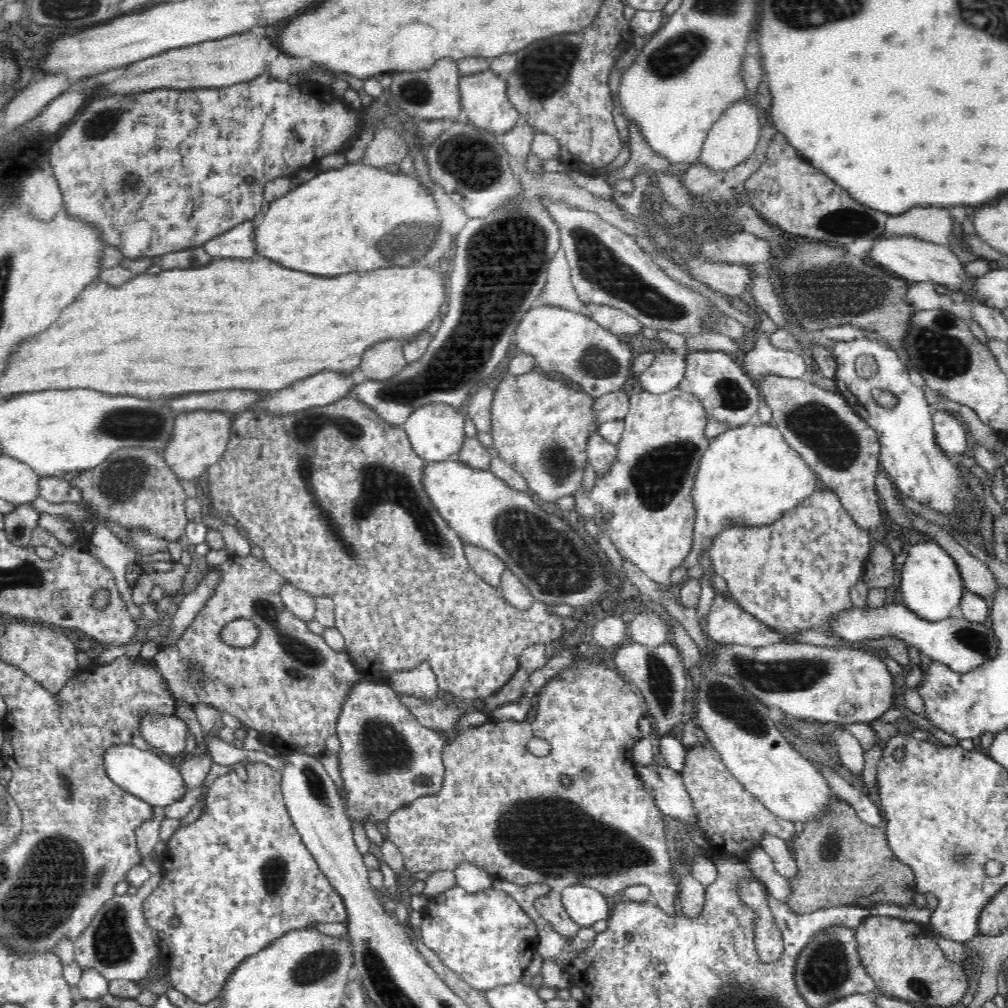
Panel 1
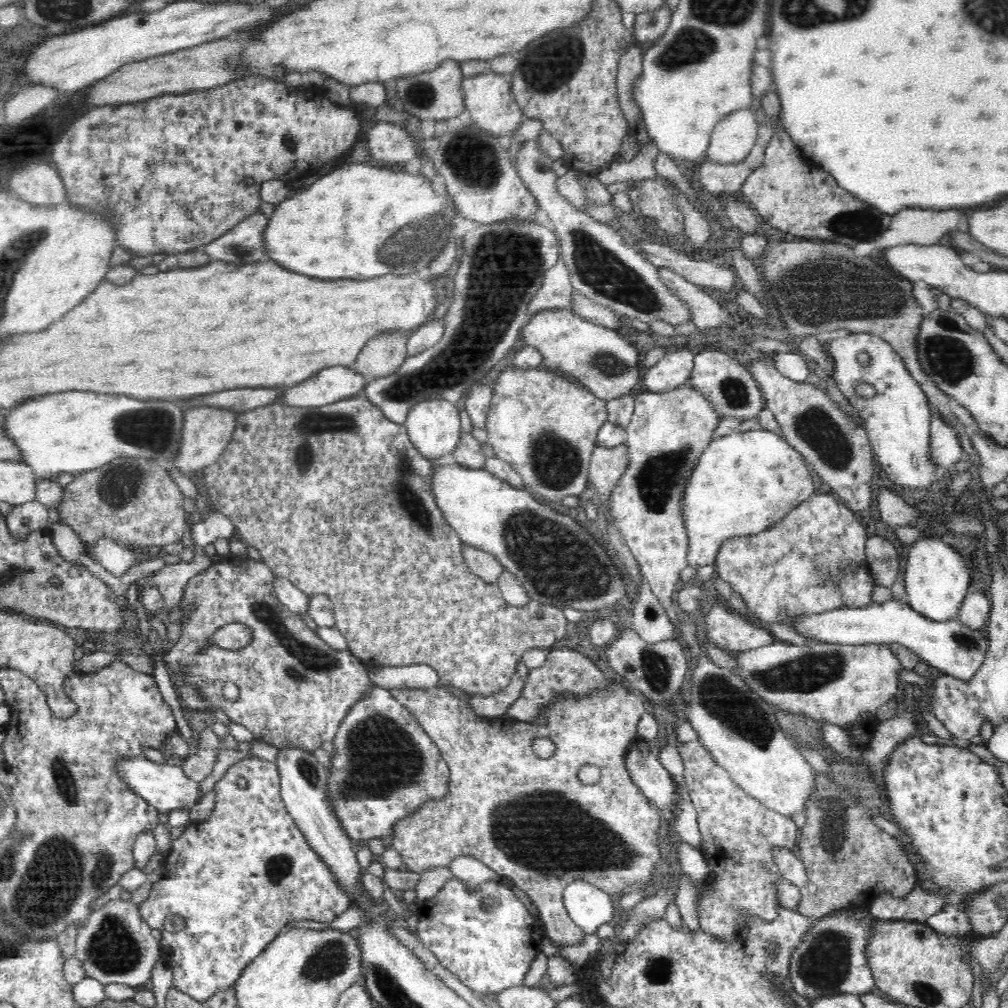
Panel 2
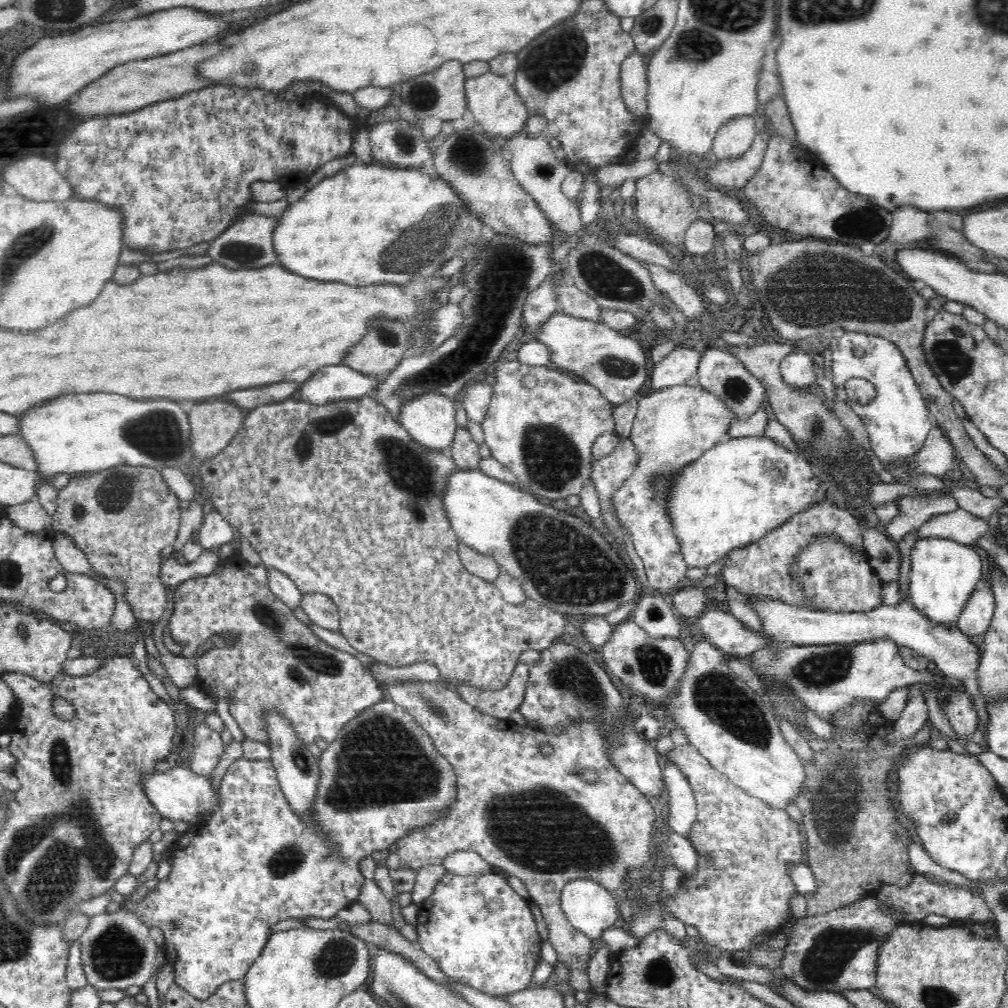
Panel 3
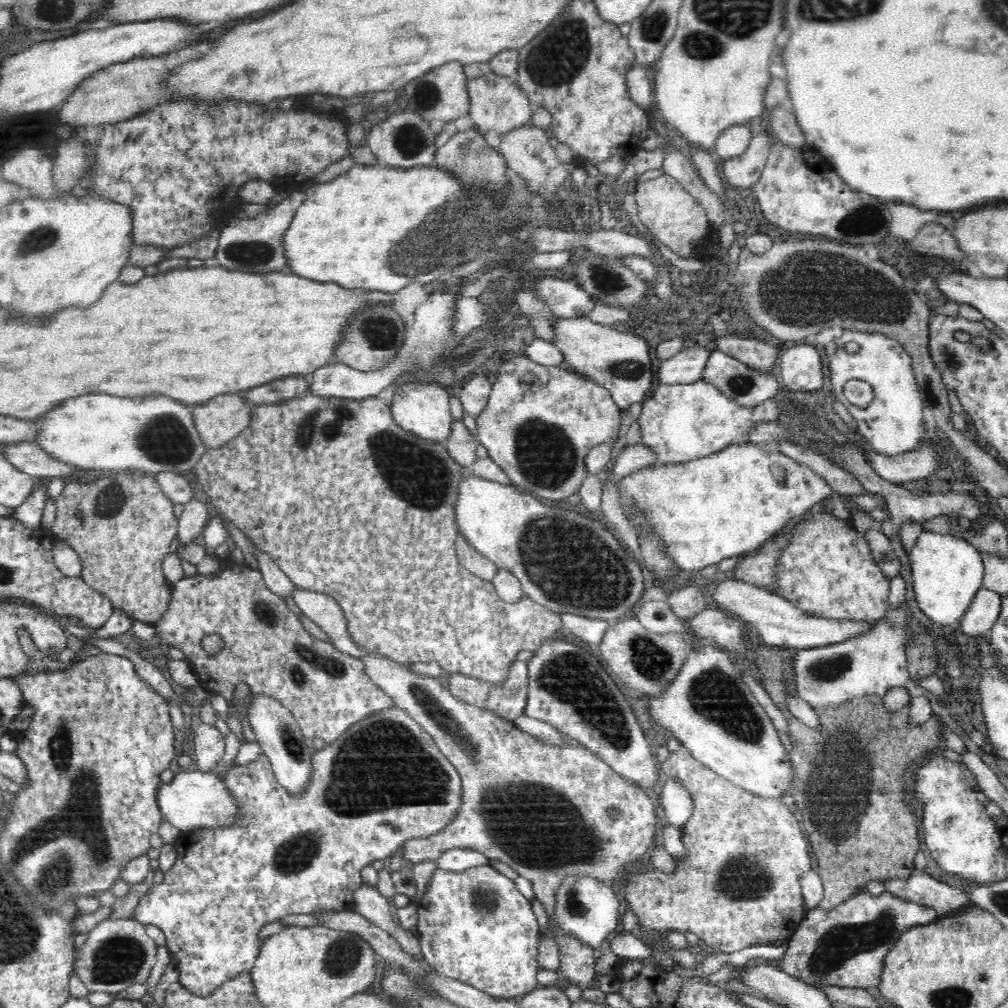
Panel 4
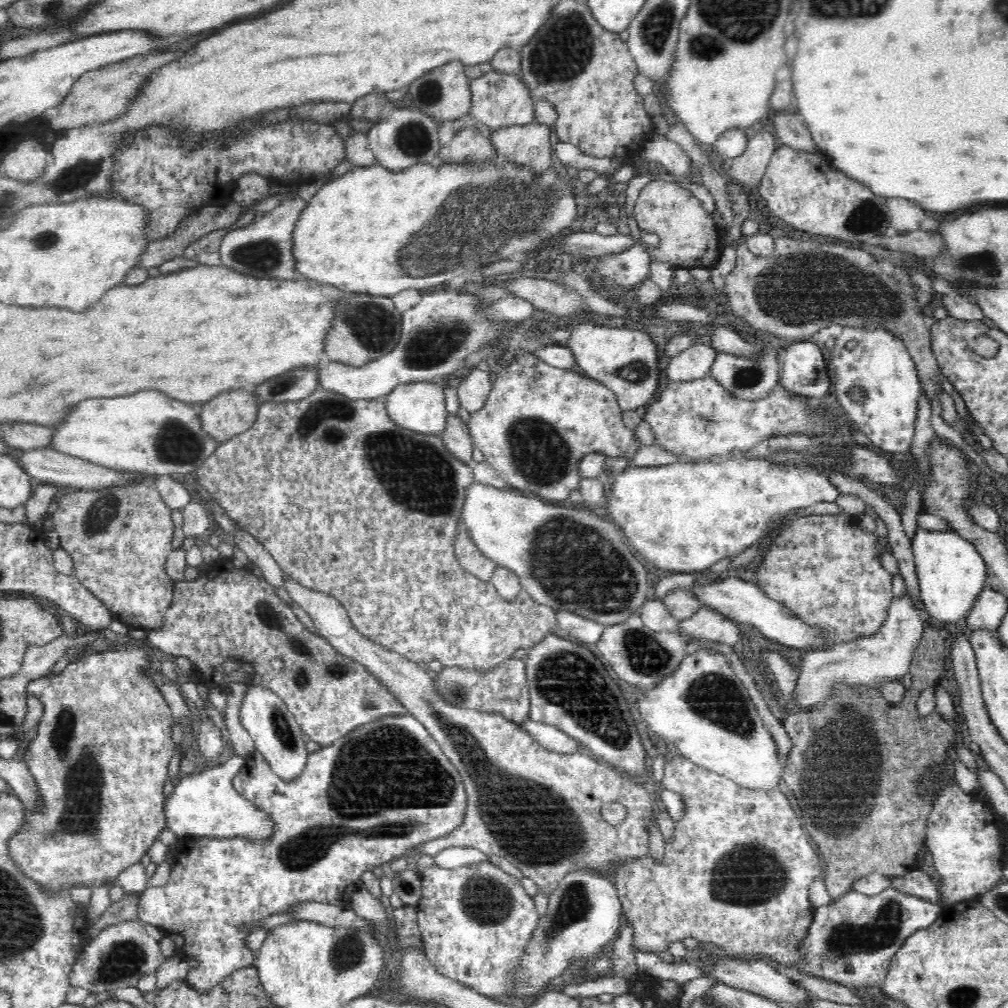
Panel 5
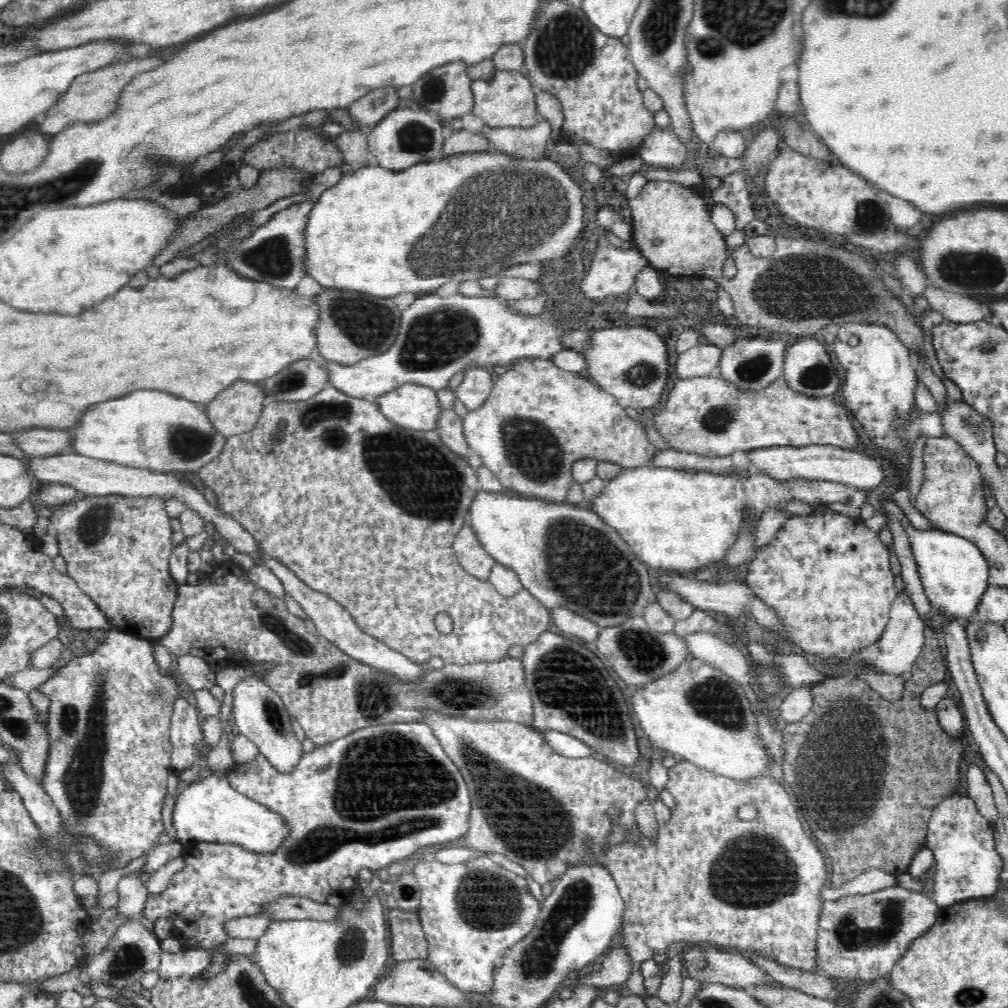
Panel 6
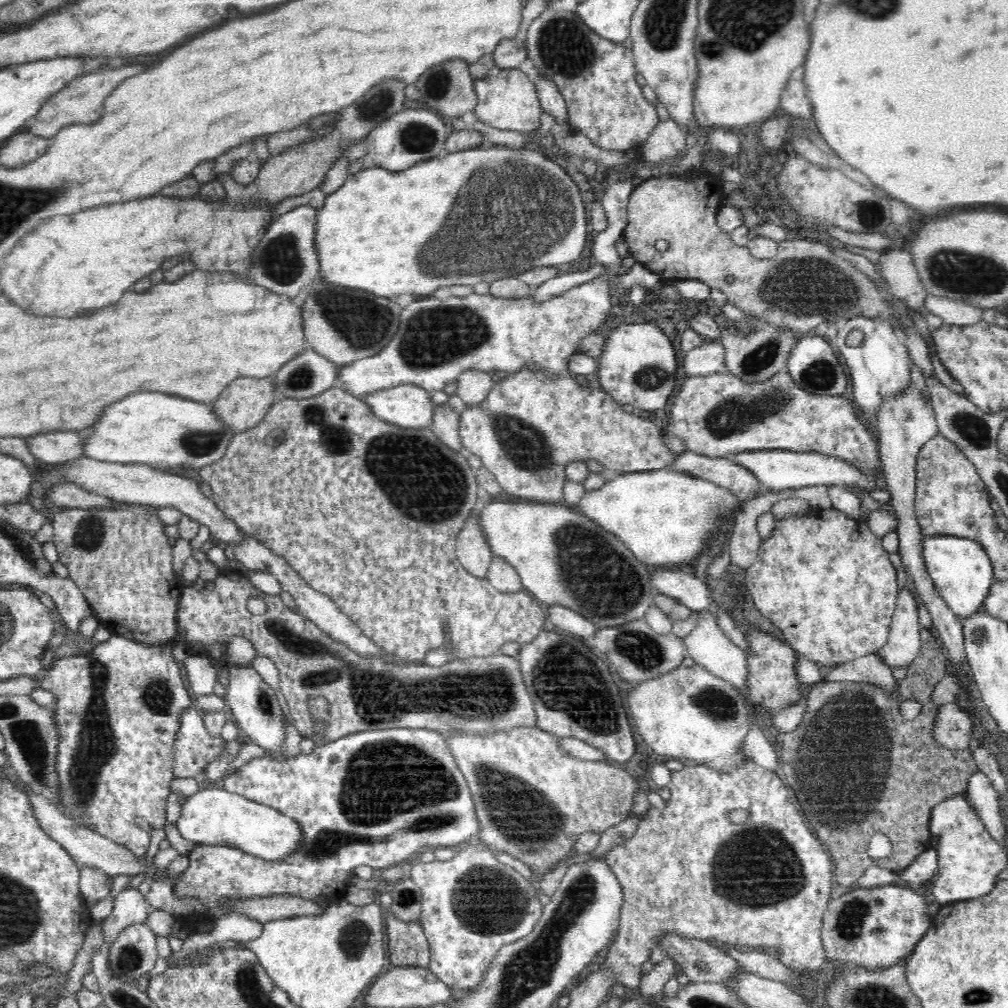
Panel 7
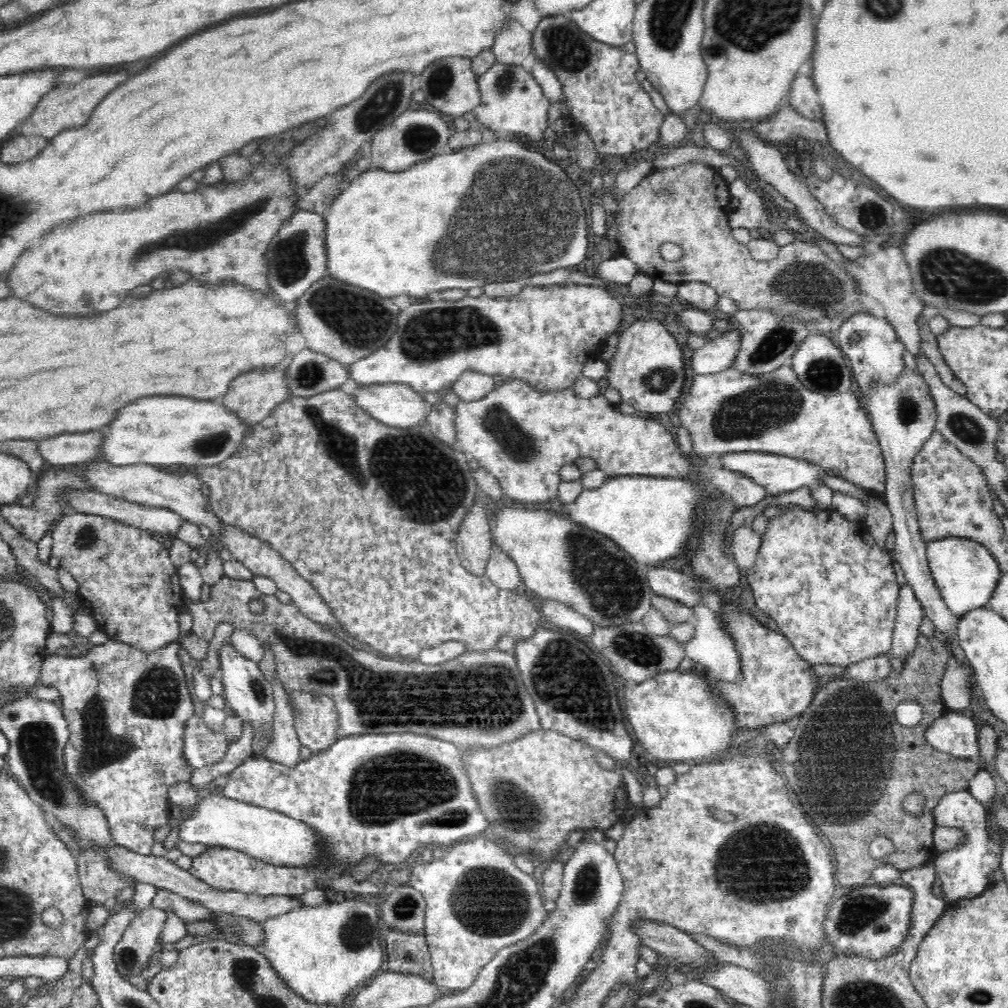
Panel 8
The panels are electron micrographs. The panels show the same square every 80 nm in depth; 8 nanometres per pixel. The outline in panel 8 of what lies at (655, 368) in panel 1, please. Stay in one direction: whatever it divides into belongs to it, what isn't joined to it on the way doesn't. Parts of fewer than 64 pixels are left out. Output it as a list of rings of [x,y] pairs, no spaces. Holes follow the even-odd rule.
[[[733,330],[714,340],[707,340],[692,354],[690,366],[698,375],[715,374],[730,368],[738,353],[742,331]]]

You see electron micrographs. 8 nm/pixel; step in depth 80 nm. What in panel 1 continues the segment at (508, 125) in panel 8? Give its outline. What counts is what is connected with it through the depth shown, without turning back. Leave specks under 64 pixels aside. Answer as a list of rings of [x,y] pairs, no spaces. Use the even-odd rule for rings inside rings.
[[[490,69],[459,78],[459,92],[462,109],[468,114],[469,123],[478,128],[486,129],[493,134],[502,135],[515,129],[521,123],[520,114],[511,104],[507,96],[507,79],[501,73]]]

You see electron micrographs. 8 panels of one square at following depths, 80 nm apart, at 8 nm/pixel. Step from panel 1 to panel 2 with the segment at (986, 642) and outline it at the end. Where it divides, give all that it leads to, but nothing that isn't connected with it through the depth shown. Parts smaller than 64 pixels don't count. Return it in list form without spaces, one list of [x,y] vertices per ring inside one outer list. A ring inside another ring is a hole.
[[[888,600],[884,604],[873,603],[864,608],[842,608],[832,610],[823,614],[798,615],[791,622],[796,622],[796,630],[810,636],[810,639],[822,640],[828,644],[850,644],[850,645],[872,645],[872,644],[888,644],[896,643],[912,650],[922,661],[941,670],[957,679],[969,681],[973,678],[976,671],[986,659],[989,648],[989,637],[986,629],[972,629],[966,625],[962,625],[958,620],[951,621],[932,621],[930,618],[924,617],[922,614],[916,613],[905,600]]]

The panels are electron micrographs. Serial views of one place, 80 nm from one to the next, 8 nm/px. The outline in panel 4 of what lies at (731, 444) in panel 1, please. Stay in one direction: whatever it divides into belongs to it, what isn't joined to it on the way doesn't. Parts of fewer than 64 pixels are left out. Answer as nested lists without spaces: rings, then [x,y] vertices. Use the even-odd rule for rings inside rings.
[[[754,442],[732,444],[718,453],[688,462],[635,470],[618,482],[618,491],[622,494],[622,504],[636,500],[646,510],[648,520],[660,530],[670,548],[670,554],[665,556],[674,561],[680,570],[689,571],[699,571],[724,558],[754,551],[764,541],[784,530],[796,517],[805,516],[813,504],[834,492],[826,479],[810,467],[796,464],[794,459],[780,454],[776,449],[772,453],[760,449]]]

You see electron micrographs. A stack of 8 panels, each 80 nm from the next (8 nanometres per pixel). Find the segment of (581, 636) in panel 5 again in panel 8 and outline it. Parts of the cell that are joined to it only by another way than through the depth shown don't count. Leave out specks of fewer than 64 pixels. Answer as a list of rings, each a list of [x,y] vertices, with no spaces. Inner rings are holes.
[[[556,600],[542,602],[541,617],[551,625],[554,624],[553,628],[567,632],[578,632],[580,636],[591,636],[592,628],[596,627],[588,618]]]

